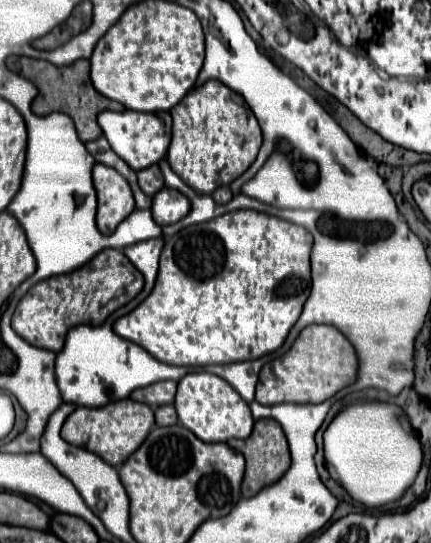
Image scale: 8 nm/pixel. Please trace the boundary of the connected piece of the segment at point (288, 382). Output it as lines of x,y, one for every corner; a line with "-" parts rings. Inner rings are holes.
309,325
283,357
263,365
255,399
261,405
323,403
343,387
357,381
357,367
357,353
343,333
331,325

